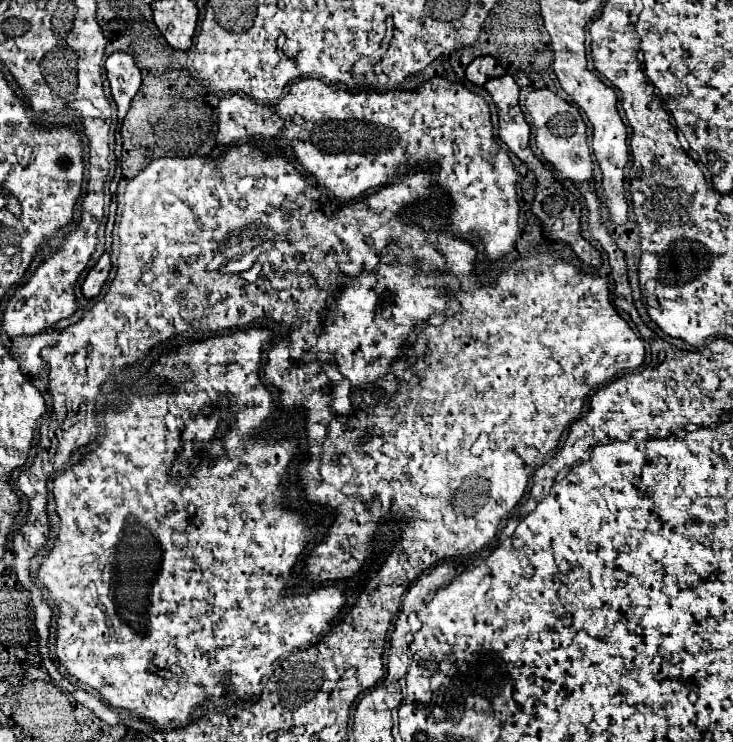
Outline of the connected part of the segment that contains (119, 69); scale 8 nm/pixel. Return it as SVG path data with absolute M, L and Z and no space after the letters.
M114 52L112 56L108 56L106 70L108 70L110 90L112 90L114 102L118 106L118 118L122 120L130 108L134 94L138 92L138 88L142 84L140 70L138 70L134 58L126 52Z

